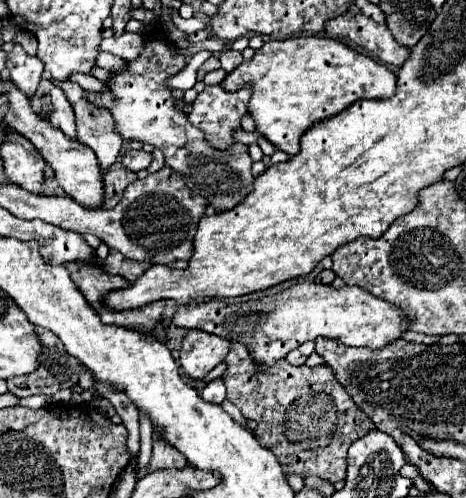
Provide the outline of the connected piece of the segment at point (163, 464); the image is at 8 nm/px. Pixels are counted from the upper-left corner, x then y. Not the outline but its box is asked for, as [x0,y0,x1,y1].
[148,434,188,472]

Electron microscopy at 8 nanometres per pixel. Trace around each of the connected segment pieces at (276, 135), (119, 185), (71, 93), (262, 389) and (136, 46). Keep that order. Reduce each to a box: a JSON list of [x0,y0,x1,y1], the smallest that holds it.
[[220,36,396,156],[104,168,138,208],[56,80,122,170],[222,342,376,482],[100,32,144,60]]

